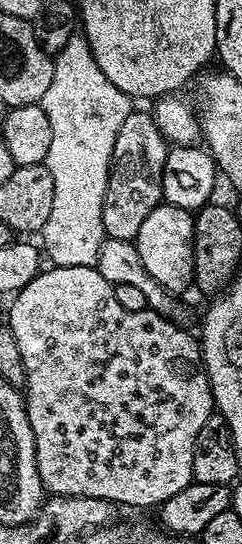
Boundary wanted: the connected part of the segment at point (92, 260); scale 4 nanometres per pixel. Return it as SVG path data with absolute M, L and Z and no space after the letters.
M75 34L69 39L67 46L63 46L63 50L59 50L59 54L53 57L51 86L47 86L47 94L43 94L40 105L51 122L51 150L47 150L44 164L51 170L51 179L55 181L55 199L51 215L41 227L39 240L42 240L40 243L43 245L44 255L48 259L50 256L53 259L50 261L56 267L91 268L96 265L99 250L107 238L103 230L103 198L107 194L109 163L115 150L115 138L119 135L119 126L123 126L123 122L127 122L127 118L135 111L135 104L127 93L119 90L103 74L84 35Z

